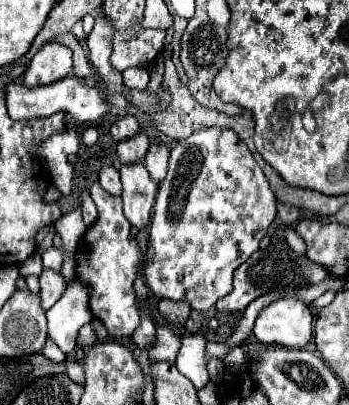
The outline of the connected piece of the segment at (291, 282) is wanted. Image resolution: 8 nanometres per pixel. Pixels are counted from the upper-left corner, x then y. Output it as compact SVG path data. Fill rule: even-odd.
M273 237L271 245L265 249L265 251L257 251L253 253L241 267L235 270L233 275L233 291L225 297L221 297L217 301L217 311L221 313L235 313L235 311L243 311L253 299L265 295L265 293L271 293L271 291L277 291L277 289L303 289L303 287L309 287L309 285L317 285L317 283L323 283L329 273L325 271L325 267L313 263L311 259L303 257L303 255L297 255L287 243L283 237Z

